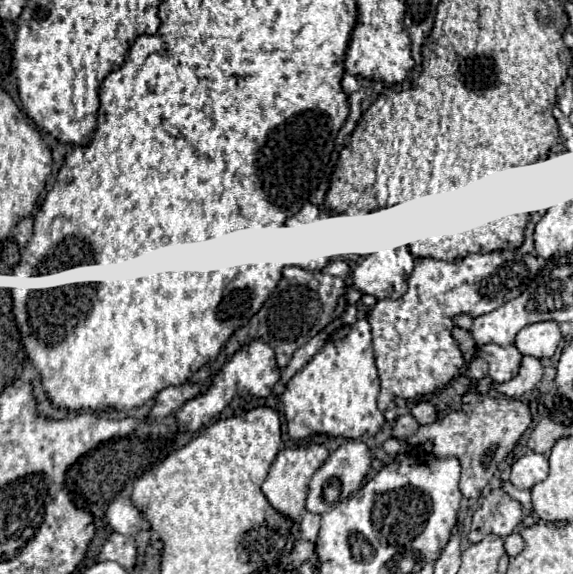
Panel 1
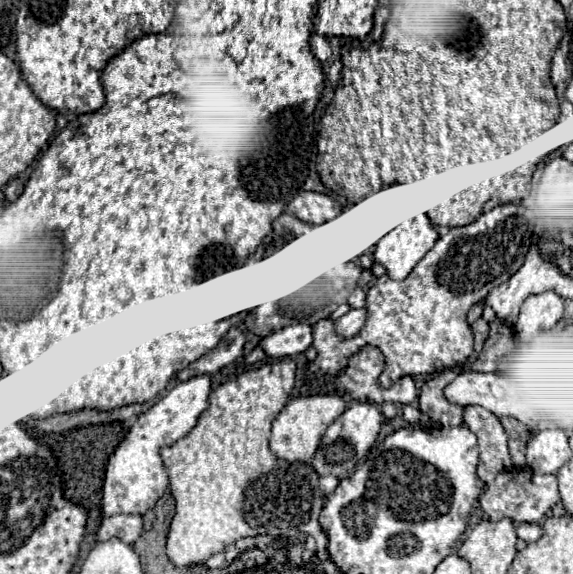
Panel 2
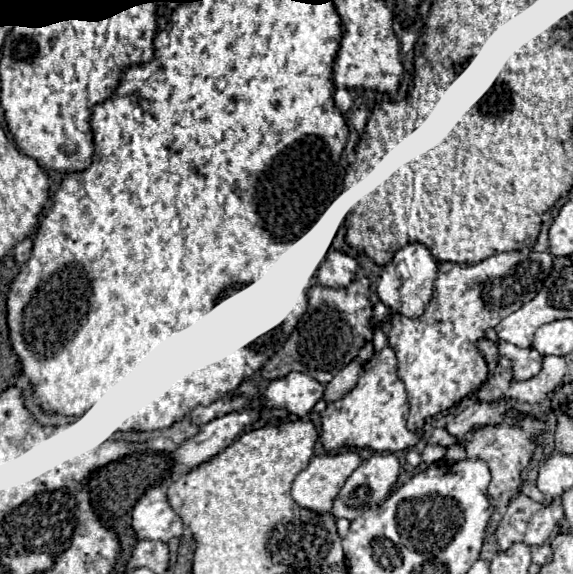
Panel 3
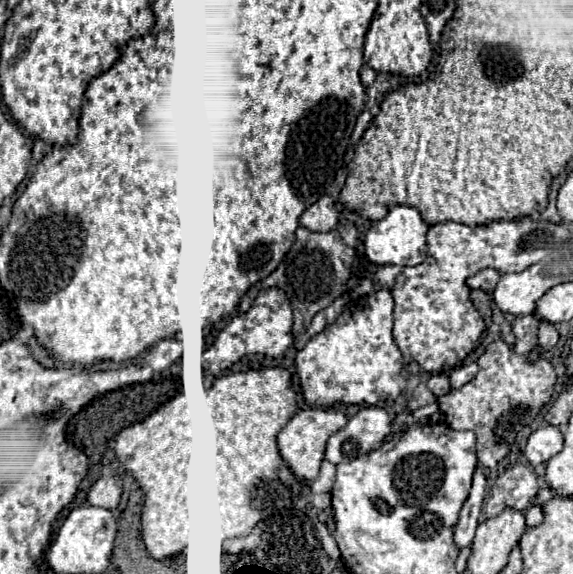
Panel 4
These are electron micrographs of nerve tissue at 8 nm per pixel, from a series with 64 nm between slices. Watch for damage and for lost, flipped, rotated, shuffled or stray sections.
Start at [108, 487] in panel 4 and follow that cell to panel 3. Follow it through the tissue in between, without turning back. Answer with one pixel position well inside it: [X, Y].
[152, 554]

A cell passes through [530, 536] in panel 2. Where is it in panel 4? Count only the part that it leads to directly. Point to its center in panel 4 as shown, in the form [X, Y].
[534, 515]

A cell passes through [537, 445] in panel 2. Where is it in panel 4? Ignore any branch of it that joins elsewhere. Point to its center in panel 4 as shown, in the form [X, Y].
[544, 444]

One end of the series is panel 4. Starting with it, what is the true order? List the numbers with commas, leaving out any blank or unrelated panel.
4, 1, 3, 2

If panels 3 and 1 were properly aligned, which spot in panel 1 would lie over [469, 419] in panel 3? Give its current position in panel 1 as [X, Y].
[444, 407]

